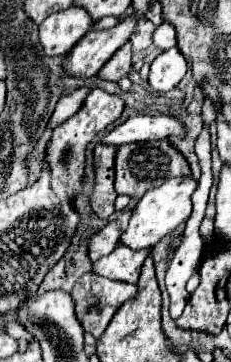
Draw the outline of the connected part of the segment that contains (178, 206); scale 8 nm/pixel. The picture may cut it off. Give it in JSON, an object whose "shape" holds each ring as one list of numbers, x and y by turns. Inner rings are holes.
{"shape":[[175,177,165,181,161,187,147,191,133,209,133,217,129,221,127,231,121,235,121,243,131,249,153,247,165,235,173,233,181,223,185,223,191,215,191,195,197,189,197,181,193,177]]}

